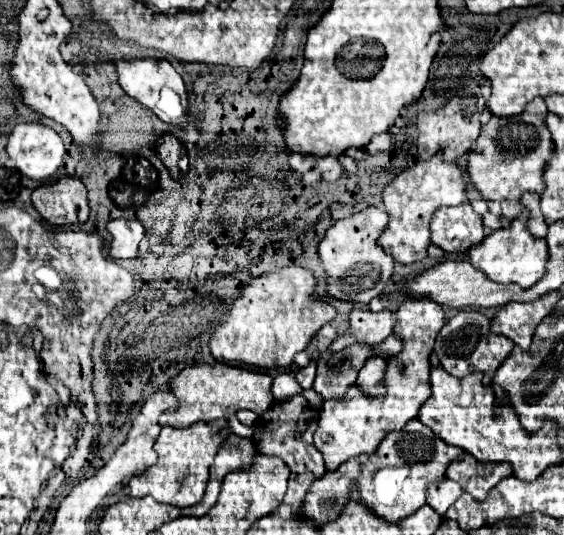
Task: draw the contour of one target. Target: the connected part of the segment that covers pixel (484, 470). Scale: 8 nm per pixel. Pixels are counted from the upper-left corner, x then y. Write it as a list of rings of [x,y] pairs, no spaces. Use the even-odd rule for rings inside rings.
[[[470,454],[462,460],[452,462],[446,476],[462,486],[464,492],[472,494],[476,500],[484,500],[488,490],[494,488],[502,478],[512,476],[512,466],[508,462],[478,462]]]

